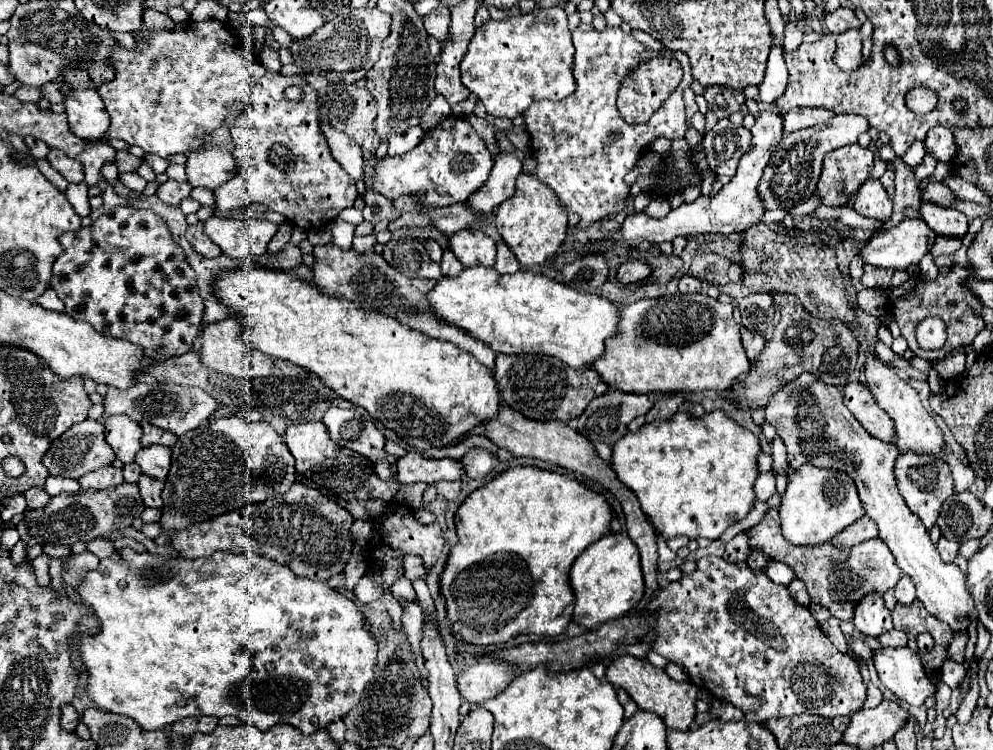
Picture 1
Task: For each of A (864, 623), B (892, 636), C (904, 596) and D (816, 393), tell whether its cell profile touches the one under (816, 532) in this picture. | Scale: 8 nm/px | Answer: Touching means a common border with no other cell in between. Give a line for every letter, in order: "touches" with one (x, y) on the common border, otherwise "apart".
A: apart
B: apart
C: apart
D: touches (841, 472)

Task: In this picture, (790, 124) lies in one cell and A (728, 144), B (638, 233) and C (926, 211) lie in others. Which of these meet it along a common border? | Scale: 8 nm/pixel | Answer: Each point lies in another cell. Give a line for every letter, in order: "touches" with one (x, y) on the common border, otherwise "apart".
A: apart
B: touches (782, 123)
C: apart

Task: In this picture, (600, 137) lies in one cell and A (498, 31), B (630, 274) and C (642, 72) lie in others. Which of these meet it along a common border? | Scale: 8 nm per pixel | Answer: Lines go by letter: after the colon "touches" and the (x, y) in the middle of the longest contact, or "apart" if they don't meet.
A: touches (572, 75)
B: apart
C: touches (656, 110)

